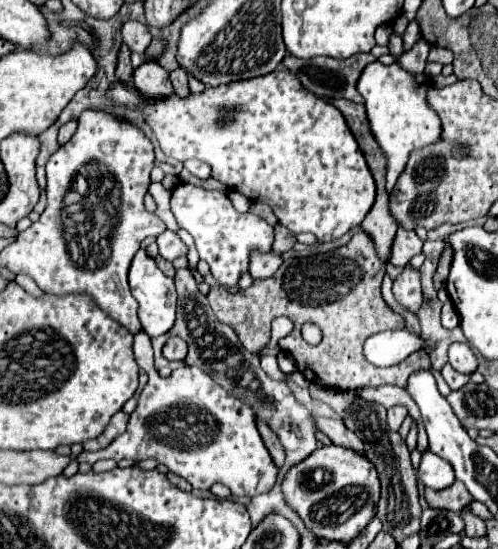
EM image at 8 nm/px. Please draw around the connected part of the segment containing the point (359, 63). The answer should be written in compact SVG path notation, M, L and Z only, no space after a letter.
M357 53L357 55L349 57L349 59L333 59L333 57L297 59L297 57L293 57L293 55L285 55L283 67L287 67L289 71L293 71L309 91L313 91L313 93L317 93L317 95L321 95L321 97L333 97L333 99L345 97L345 99L349 99L349 101L363 103L363 97L357 93L355 83L357 83L357 79L359 79L361 71L365 69L365 65L371 63L371 61L375 61L375 57L373 57L371 53Z

